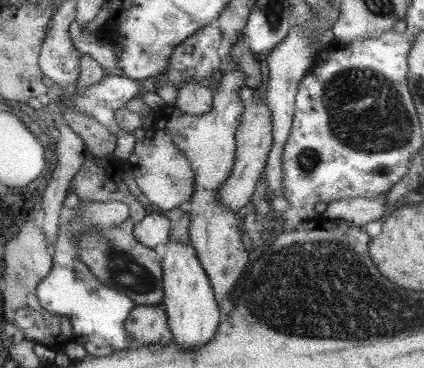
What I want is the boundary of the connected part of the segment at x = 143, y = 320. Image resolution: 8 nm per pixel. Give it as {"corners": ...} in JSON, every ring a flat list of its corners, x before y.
{"corners":[[158,306,132,308,124,321,124,328,132,343,136,342,140,347,150,344,167,346,172,339,164,310]]}

